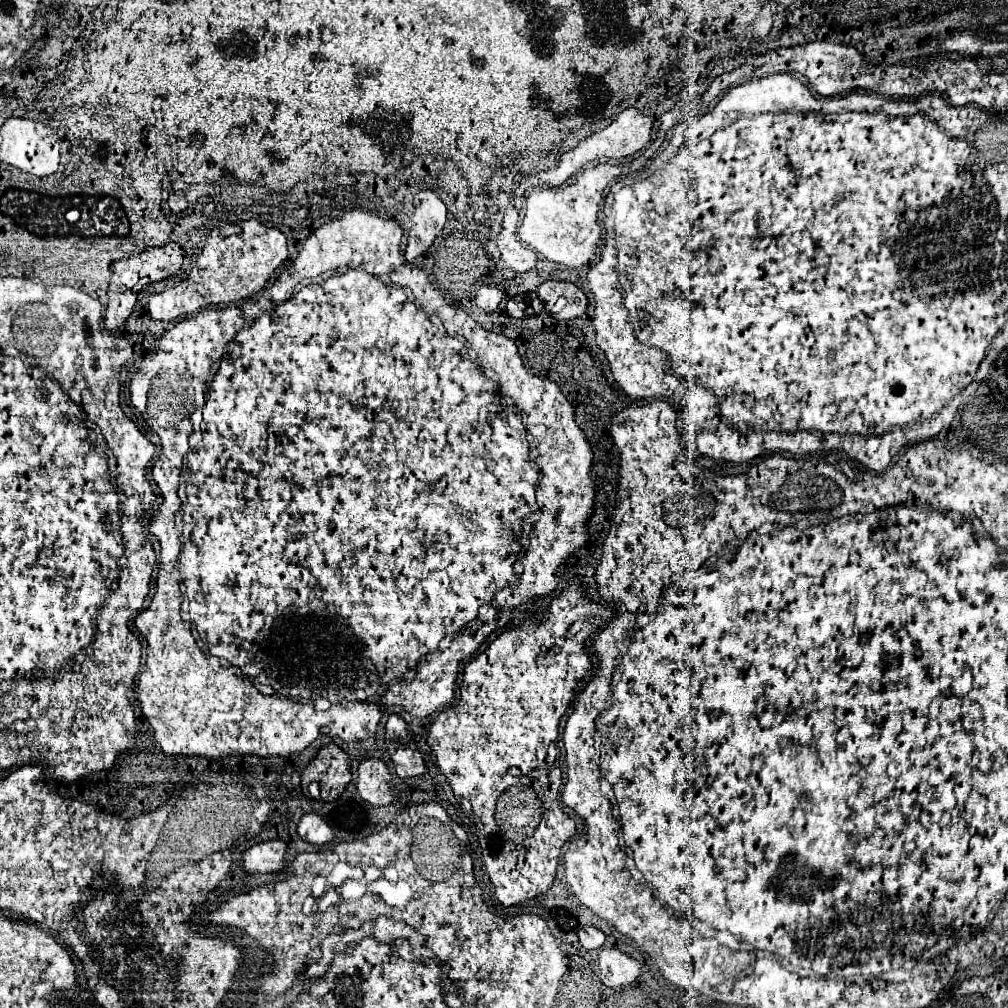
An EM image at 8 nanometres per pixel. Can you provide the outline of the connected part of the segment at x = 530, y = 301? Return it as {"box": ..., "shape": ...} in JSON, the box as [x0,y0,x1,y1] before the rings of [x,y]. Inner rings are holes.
{"box":[506,292,544,318],"shape":[[[536,292],[514,296],[506,302],[506,314],[512,318],[528,318],[538,314],[544,308],[542,300],[536,296]]]}

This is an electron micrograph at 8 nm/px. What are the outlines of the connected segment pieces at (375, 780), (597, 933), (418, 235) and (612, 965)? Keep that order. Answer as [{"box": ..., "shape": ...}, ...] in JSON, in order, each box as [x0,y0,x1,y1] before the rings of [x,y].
[{"box":[358,758,394,806],"shape":[[[380,758],[364,760],[358,768],[358,792],[362,800],[374,804],[374,806],[384,806],[394,800],[392,786],[390,786],[390,770],[388,764]]]},{"box":[578,926,606,948],"shape":[[[584,926],[578,930],[578,938],[580,938],[580,944],[584,948],[602,948],[606,936],[602,934],[602,930],[594,928],[594,926]]]},{"box":[404,190,446,262],"shape":[[[432,190],[418,192],[414,198],[414,206],[416,210],[412,216],[412,228],[404,252],[408,262],[418,258],[422,252],[426,252],[446,224],[446,206]]]},{"box":[598,948,640,986],"shape":[[[604,948],[598,962],[600,962],[600,982],[604,986],[628,986],[640,974],[640,962],[620,952],[618,948]]]}]

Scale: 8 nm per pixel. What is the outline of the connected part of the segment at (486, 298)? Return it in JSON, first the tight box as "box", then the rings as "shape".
{"box":[476,286,502,312],"shape":[[[482,286],[476,294],[476,304],[484,310],[484,312],[494,312],[498,308],[498,304],[502,302],[502,292],[494,286]]]}

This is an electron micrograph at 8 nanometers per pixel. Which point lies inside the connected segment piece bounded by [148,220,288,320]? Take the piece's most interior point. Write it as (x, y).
(238, 259)

